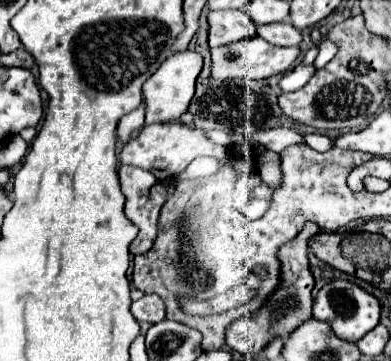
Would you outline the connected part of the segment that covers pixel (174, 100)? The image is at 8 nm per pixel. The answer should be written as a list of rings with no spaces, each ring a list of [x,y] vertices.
[[[192,50],[178,52],[162,62],[162,66],[144,82],[144,88],[142,88],[142,94],[146,100],[146,124],[170,122],[170,120],[180,118],[188,110],[188,104],[194,96],[196,78],[202,66],[204,66],[204,58]]]

